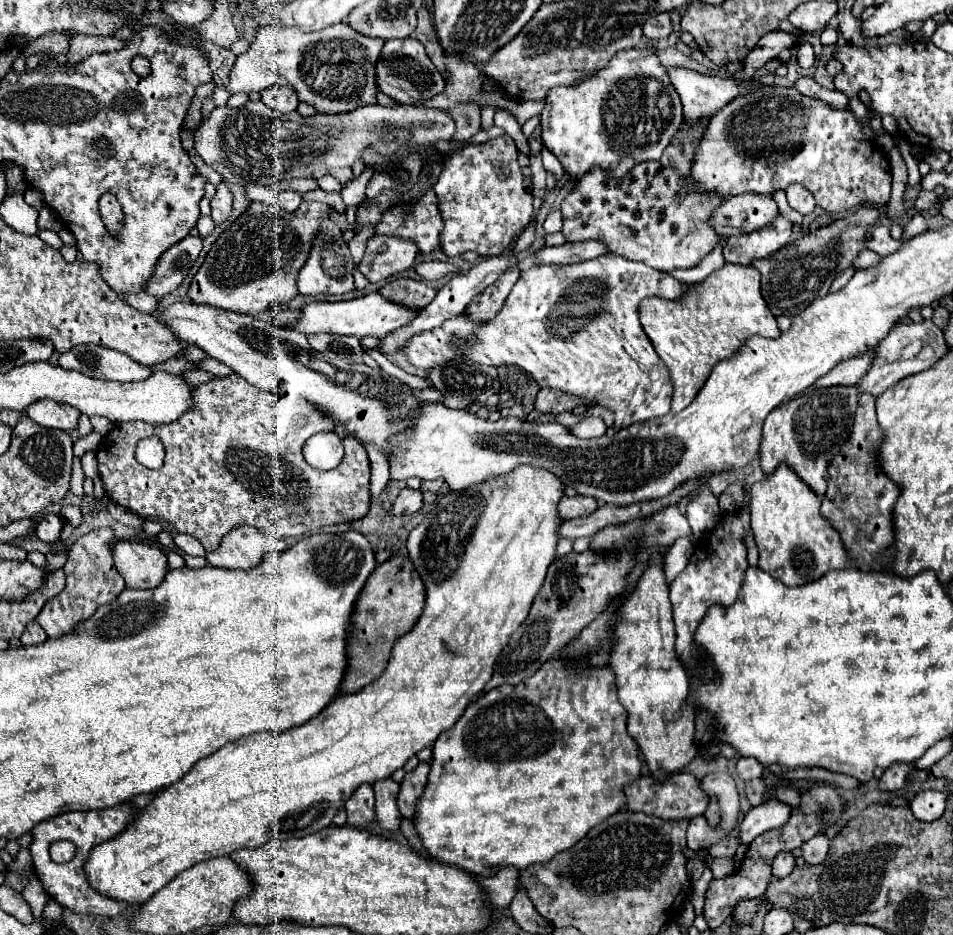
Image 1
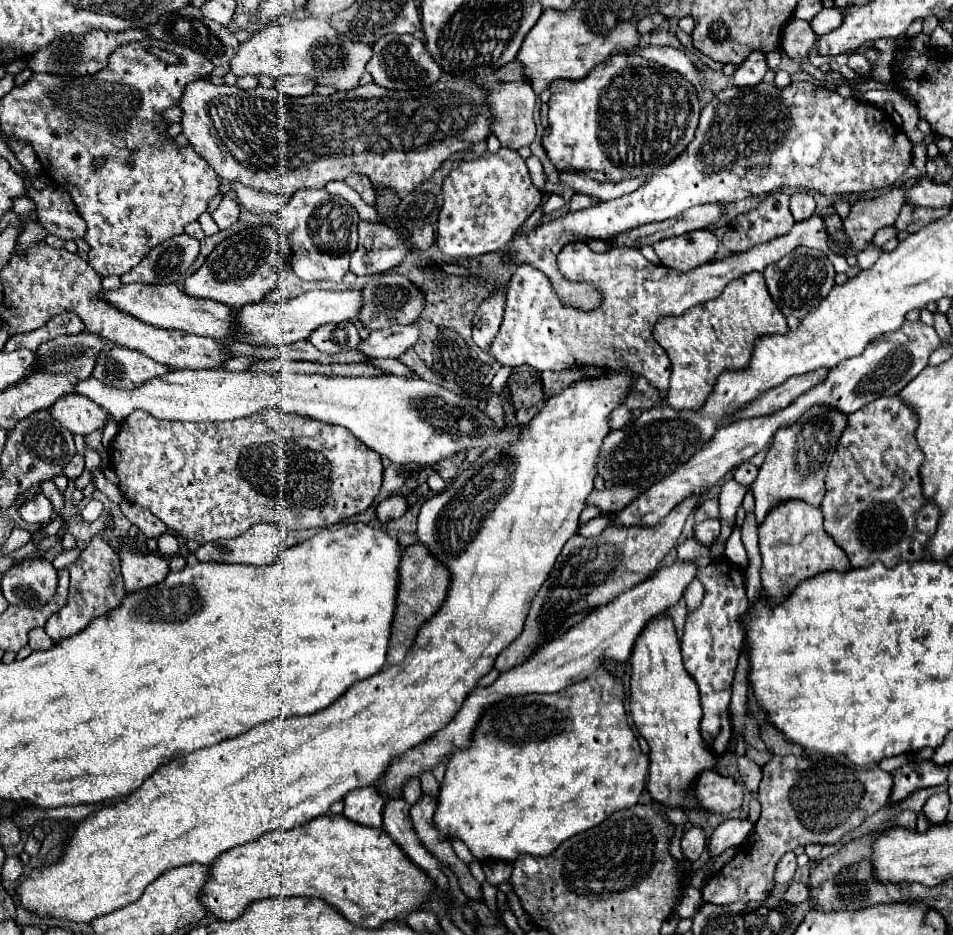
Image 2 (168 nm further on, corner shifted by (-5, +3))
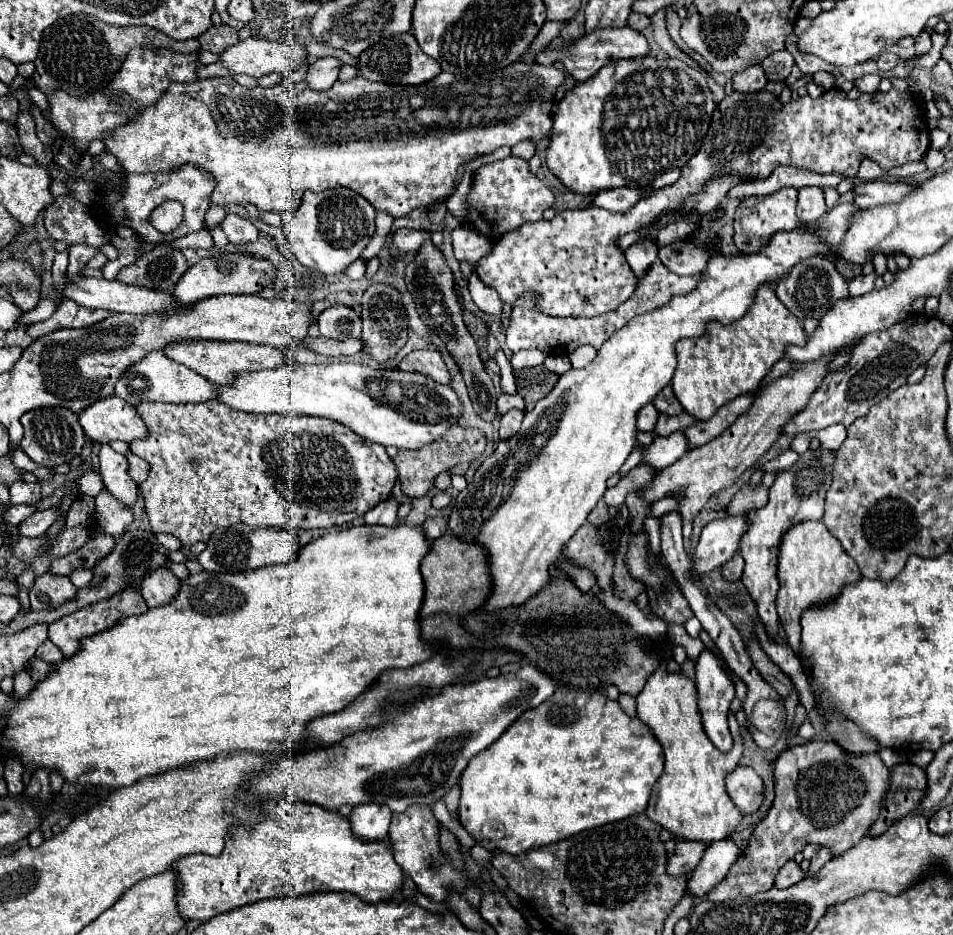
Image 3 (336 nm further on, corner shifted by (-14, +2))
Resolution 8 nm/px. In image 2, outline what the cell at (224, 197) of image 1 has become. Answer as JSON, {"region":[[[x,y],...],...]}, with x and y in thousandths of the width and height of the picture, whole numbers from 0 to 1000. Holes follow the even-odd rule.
{"region":[[[234,212],[234,216],[230,218],[230,222],[221,231],[224,231],[226,240],[230,242],[230,246],[238,246],[251,233],[251,218],[247,214],[242,214],[242,212]]]}

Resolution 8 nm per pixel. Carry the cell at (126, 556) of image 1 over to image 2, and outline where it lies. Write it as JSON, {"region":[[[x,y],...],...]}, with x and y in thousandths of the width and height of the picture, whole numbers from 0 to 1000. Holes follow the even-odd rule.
{"region":[[[129,584],[125,597],[133,633],[146,633],[163,627],[177,614],[175,599],[167,593],[142,593]]]}

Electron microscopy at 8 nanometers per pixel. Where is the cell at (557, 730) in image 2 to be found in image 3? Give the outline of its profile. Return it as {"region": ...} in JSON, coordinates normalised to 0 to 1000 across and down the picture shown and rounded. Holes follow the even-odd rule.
{"region":[[[588,735],[577,748],[573,748],[571,752],[567,752],[560,758],[550,760],[525,788],[523,793],[518,793],[518,797],[514,797],[514,801],[502,805],[499,810],[493,812],[491,820],[487,822],[485,831],[483,831],[483,844],[485,844],[485,852],[483,852],[483,863],[481,863],[481,878],[483,882],[499,897],[499,902],[504,902],[506,906],[510,906],[512,910],[529,910],[535,914],[546,914],[552,912],[556,908],[569,908],[575,906],[579,902],[592,899],[604,891],[611,891],[615,887],[623,887],[642,878],[651,878],[657,876],[665,870],[674,870],[680,861],[682,855],[682,846],[684,840],[688,837],[688,833],[693,831],[697,822],[697,805],[693,795],[688,793],[688,788],[684,786],[684,782],[667,769],[659,767],[648,750],[638,748],[632,739],[623,739],[623,741],[615,741],[615,739],[607,739],[602,735]]]}

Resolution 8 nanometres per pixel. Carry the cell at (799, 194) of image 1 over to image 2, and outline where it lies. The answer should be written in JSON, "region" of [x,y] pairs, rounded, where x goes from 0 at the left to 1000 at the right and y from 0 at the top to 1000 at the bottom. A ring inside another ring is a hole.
{"region":[[[832,205],[830,207],[830,229],[836,237],[855,229],[855,212],[849,205]]]}

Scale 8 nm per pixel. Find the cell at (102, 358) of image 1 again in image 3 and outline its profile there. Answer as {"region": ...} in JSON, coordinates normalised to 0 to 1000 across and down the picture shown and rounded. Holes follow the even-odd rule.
{"region":[[[170,375],[155,378],[143,390],[136,390],[124,405],[120,422],[128,425],[136,433],[145,433],[149,429],[170,429],[170,431],[212,431],[227,425],[227,416],[212,401],[201,395],[176,384]]]}

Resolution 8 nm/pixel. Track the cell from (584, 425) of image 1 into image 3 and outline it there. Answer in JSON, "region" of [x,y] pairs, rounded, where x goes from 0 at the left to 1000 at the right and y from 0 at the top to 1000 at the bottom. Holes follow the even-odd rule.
{"region":[[[684,431],[676,433],[672,440],[669,440],[669,446],[667,446],[667,457],[669,461],[680,461],[684,463],[686,461],[686,455],[688,455],[688,448],[690,448],[690,440],[686,437]]]}

